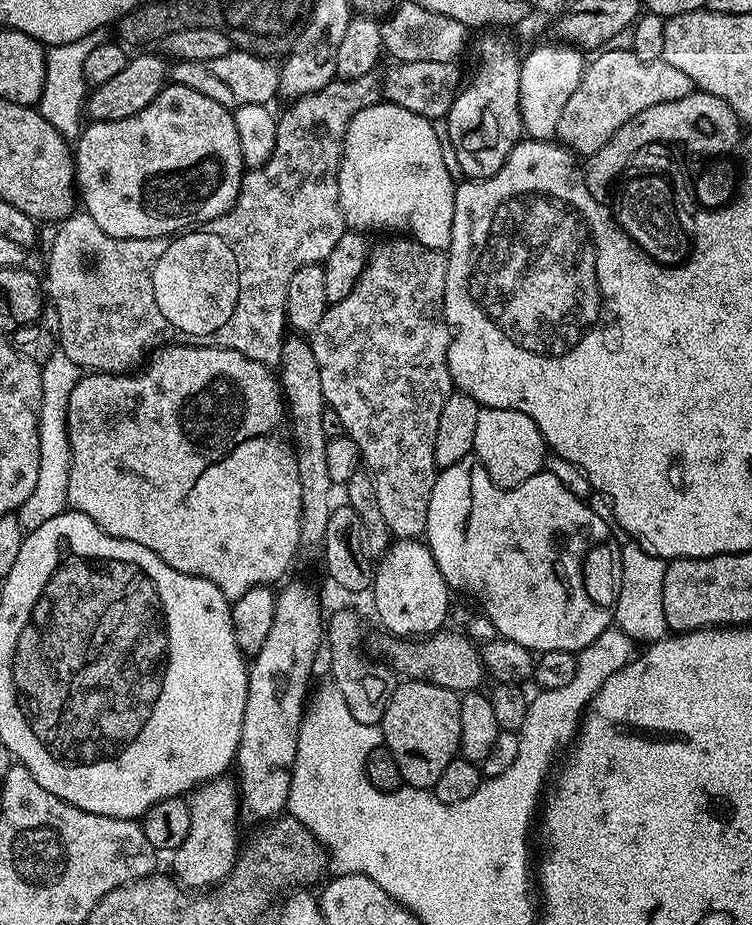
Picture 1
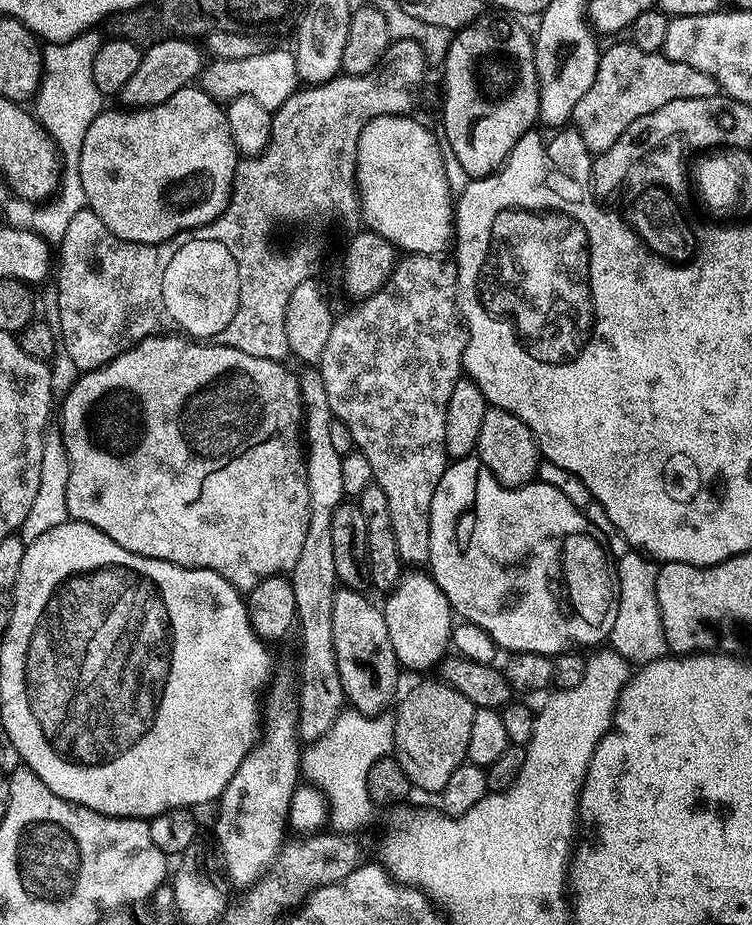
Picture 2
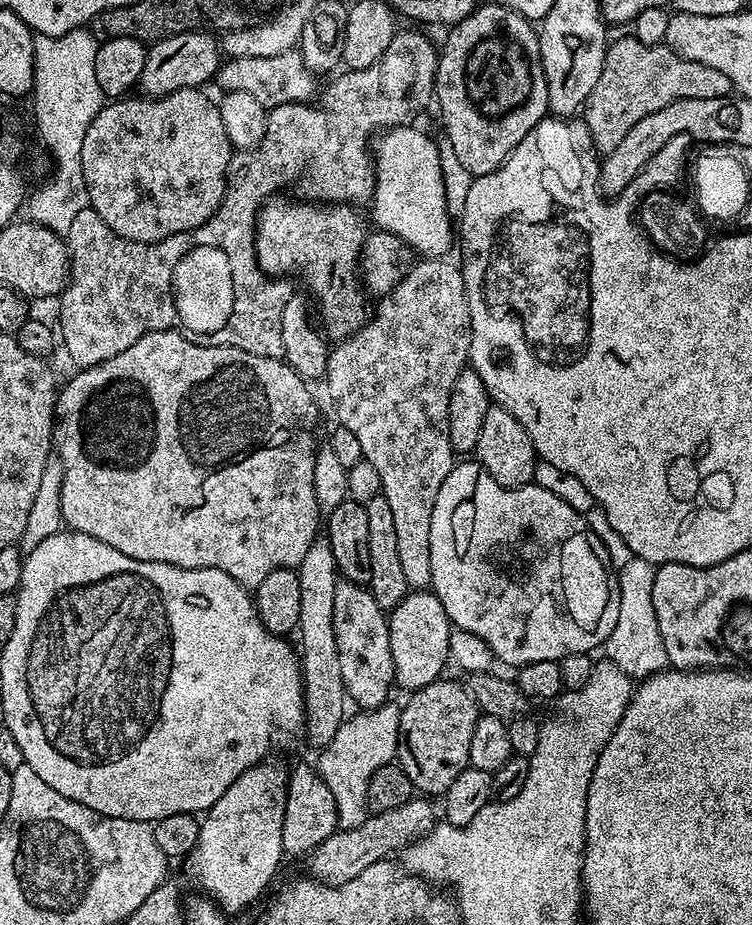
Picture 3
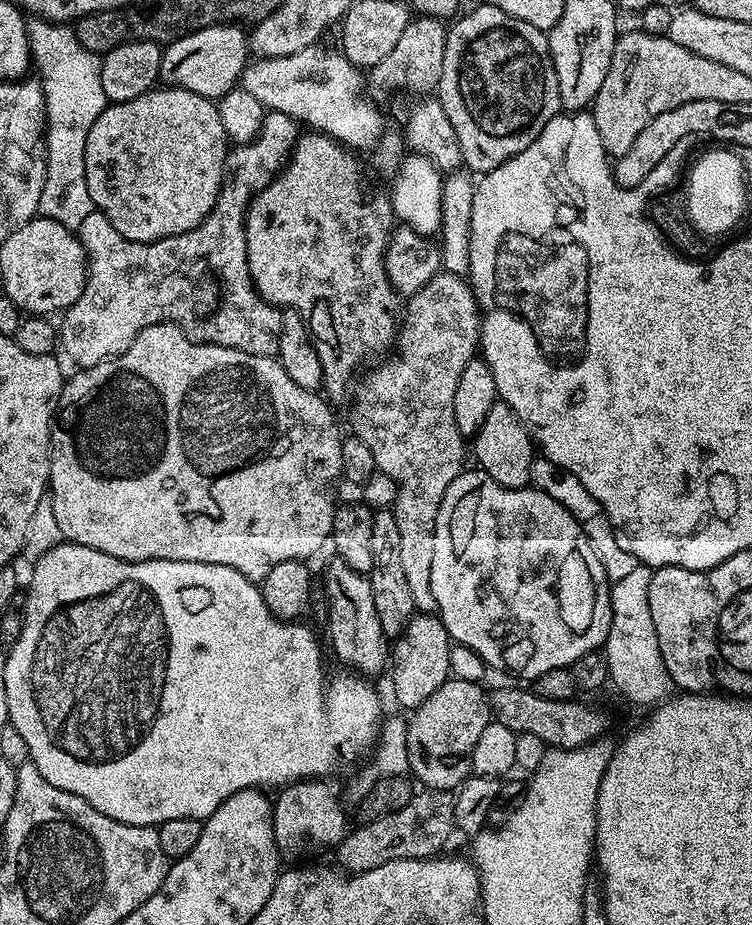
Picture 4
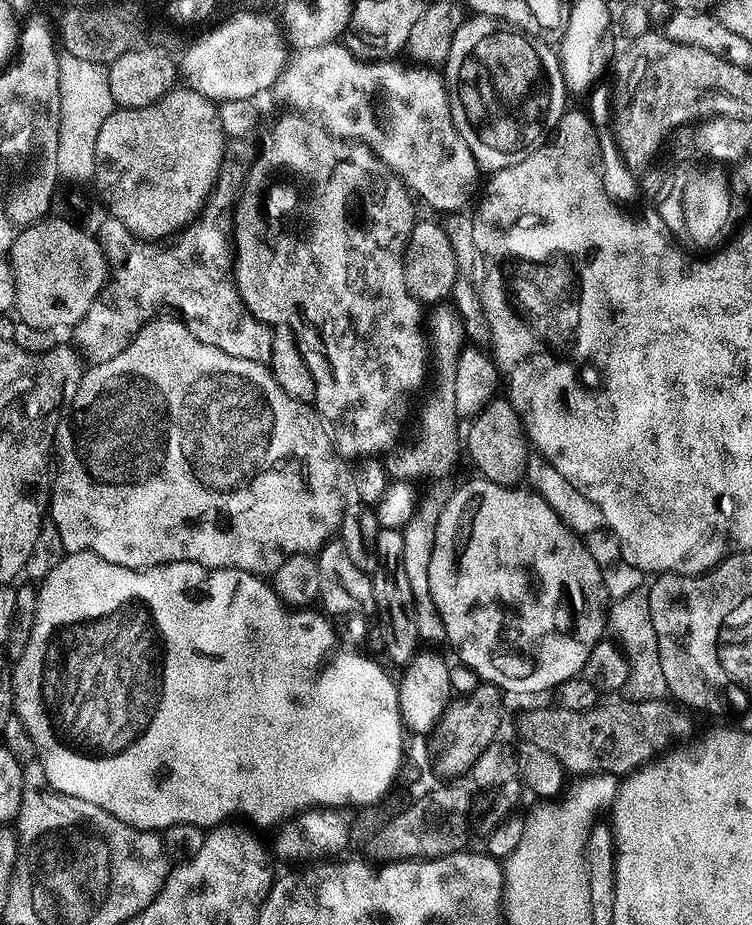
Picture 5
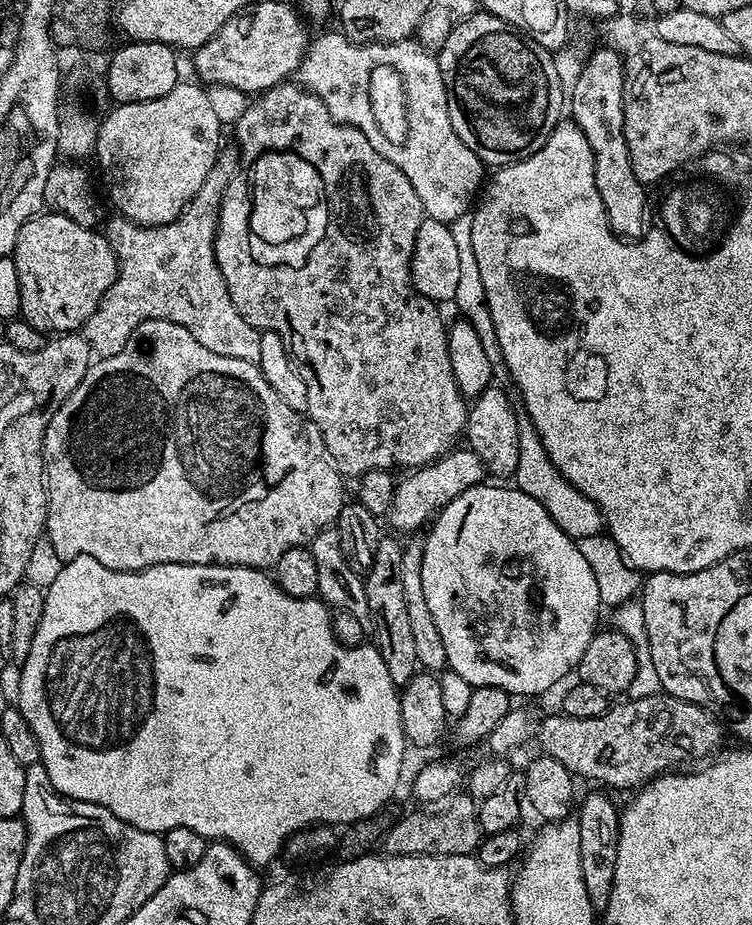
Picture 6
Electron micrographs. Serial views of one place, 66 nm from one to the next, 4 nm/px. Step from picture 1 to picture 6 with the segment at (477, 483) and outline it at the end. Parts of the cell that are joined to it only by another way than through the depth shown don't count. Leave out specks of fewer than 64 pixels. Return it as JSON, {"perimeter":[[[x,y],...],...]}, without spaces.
{"perimeter":[[[485,482],[475,484],[470,490],[458,494],[446,507],[440,509],[438,515],[431,521],[432,529],[428,532],[428,542],[423,543],[424,558],[420,567],[423,590],[426,602],[432,607],[434,622],[444,639],[444,645],[450,657],[450,668],[458,673],[472,688],[500,688],[503,692],[520,696],[536,696],[547,688],[552,688],[568,671],[575,669],[580,663],[582,654],[586,654],[586,646],[590,646],[593,636],[598,631],[596,623],[600,620],[602,603],[599,596],[598,582],[590,562],[583,557],[579,543],[568,536],[550,518],[550,514],[530,494],[520,491],[515,486],[499,488],[496,484]]]}

